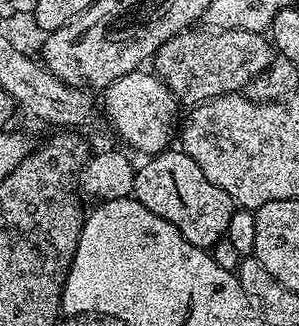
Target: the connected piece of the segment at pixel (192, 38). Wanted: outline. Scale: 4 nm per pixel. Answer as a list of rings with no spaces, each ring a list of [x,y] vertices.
[[[199,28],[170,37],[153,58],[154,72],[171,88],[176,101],[184,106],[194,107],[226,93],[246,90],[270,67],[273,46],[264,34],[244,29]]]

